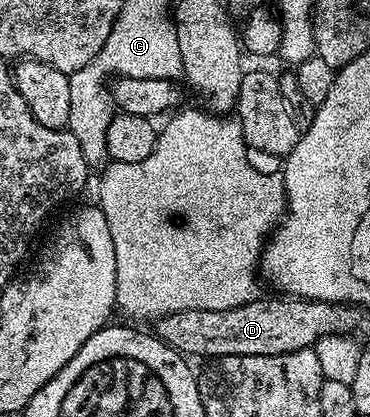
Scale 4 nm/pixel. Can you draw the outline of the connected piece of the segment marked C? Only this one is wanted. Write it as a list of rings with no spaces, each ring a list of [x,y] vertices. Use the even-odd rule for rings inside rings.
[[[118,16],[118,27],[112,25],[114,35],[108,33],[108,41],[104,41],[104,49],[96,53],[96,57],[88,65],[70,74],[71,83],[71,117],[68,130],[80,141],[80,149],[84,152],[87,168],[102,169],[107,166],[108,125],[114,120],[116,108],[108,90],[111,77],[128,79],[169,79],[178,81],[183,78],[180,61],[180,41],[174,43],[170,35],[162,35],[162,27],[158,23],[150,23],[150,19],[138,19],[138,23],[122,23]]]

